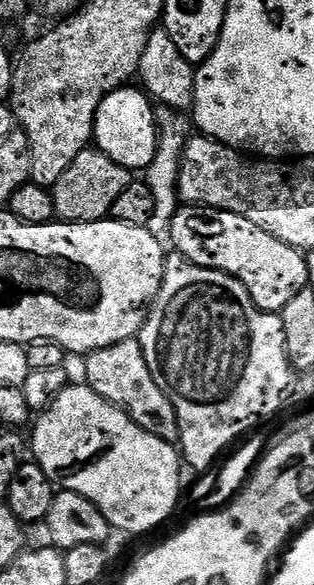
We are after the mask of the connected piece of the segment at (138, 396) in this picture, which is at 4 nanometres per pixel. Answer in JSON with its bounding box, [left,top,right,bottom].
[85,339,178,445]

